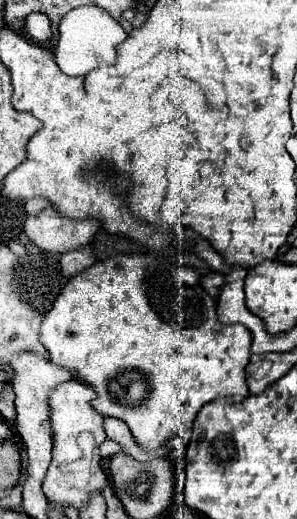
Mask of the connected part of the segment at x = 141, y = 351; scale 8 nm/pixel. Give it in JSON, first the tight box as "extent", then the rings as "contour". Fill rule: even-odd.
{"extent":[39,252,251,452],"contour":[[[153,252],[113,254],[107,260],[95,262],[93,266],[85,268],[85,272],[79,272],[77,276],[73,276],[65,284],[61,294],[55,298],[51,310],[45,314],[45,320],[41,324],[39,340],[47,348],[51,362],[55,362],[55,364],[67,368],[69,372],[73,372],[75,380],[91,386],[97,392],[97,400],[93,402],[93,408],[97,412],[101,412],[103,416],[113,416],[113,418],[123,420],[129,426],[135,440],[149,452],[159,448],[173,434],[185,434],[187,430],[191,430],[191,424],[193,424],[193,420],[195,420],[195,416],[197,416],[197,412],[201,410],[203,404],[213,402],[217,398],[227,398],[227,400],[237,402],[237,400],[243,400],[249,394],[247,380],[245,380],[245,366],[247,366],[249,356],[251,356],[251,334],[247,332],[247,328],[243,324],[221,324],[219,322],[215,302],[205,292],[205,288],[201,288],[199,280],[201,280],[201,276],[195,268],[189,266],[187,272],[185,272],[179,266],[175,266],[173,260],[161,260],[161,256],[153,256]]]}

